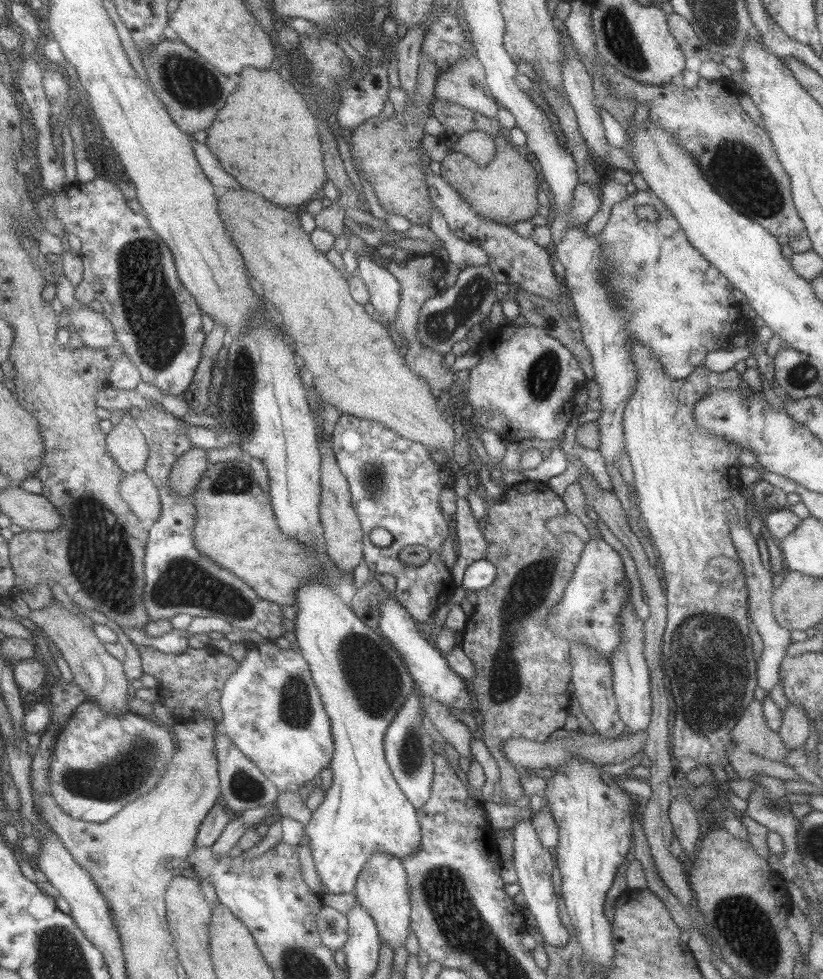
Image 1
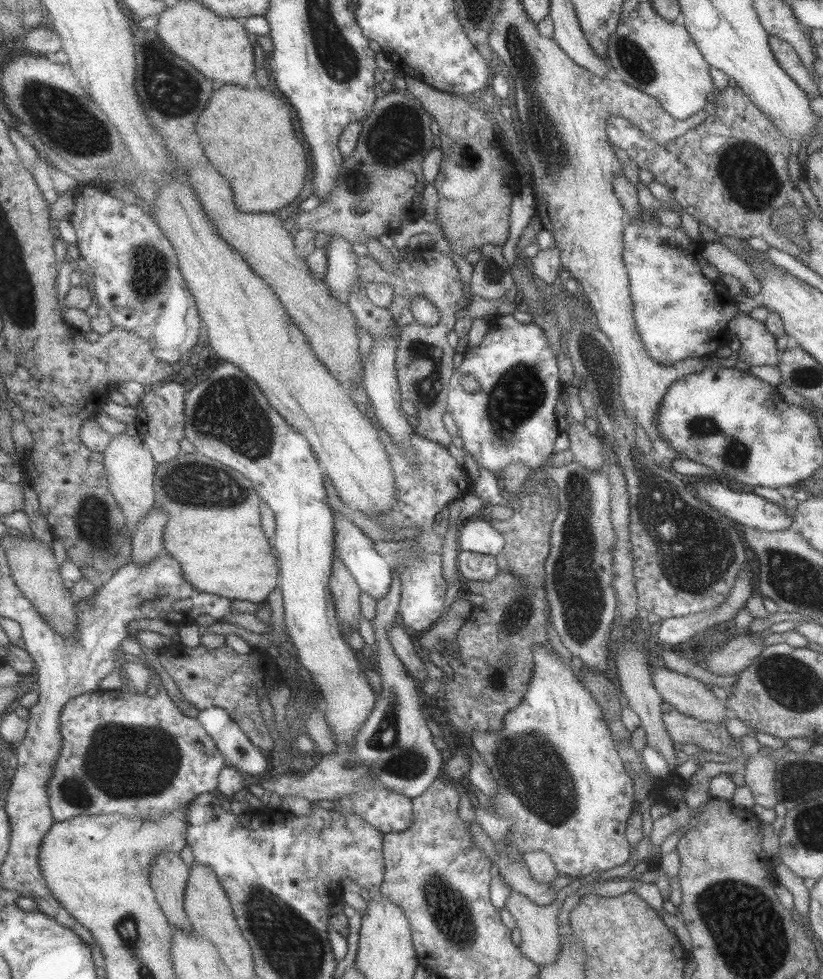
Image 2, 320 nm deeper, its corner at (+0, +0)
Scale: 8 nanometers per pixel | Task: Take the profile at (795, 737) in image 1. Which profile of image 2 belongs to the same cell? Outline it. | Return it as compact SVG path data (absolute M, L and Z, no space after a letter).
M753 754L745 762L744 781L753 795L754 804L771 809L778 802L774 789L776 761L768 754Z

